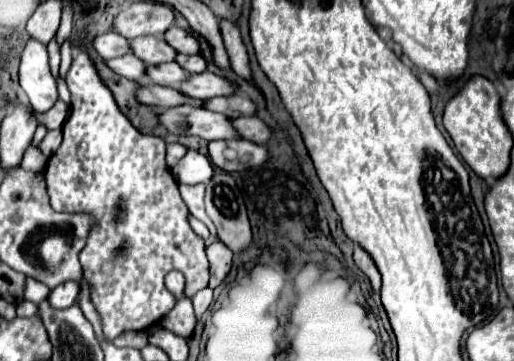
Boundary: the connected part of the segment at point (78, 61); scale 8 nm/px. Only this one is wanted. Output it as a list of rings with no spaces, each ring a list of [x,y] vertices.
[[[77,47],[73,55],[67,87],[71,91],[71,111],[63,125],[63,143],[47,163],[45,183],[53,209],[63,213],[89,211],[97,217],[97,225],[93,227],[79,259],[91,287],[91,303],[99,313],[103,335],[113,341],[123,331],[147,329],[173,309],[175,297],[165,287],[165,275],[171,269],[177,269],[187,277],[187,295],[195,295],[209,283],[209,263],[205,243],[193,233],[187,221],[187,205],[183,203],[177,181],[165,163],[165,141],[153,135],[143,135],[131,125],[131,121],[119,111],[111,91],[99,79],[95,65],[83,47]]]

